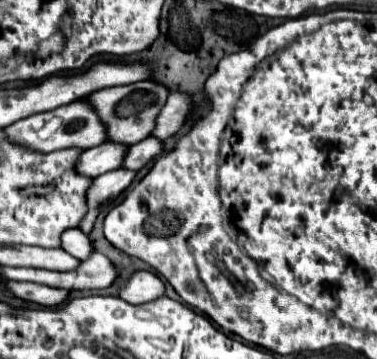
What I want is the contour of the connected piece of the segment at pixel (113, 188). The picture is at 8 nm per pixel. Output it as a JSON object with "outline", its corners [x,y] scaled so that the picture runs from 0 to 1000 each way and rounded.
{"outline":[[[313,468],[313,474],[297,474],[297,479],[281,479],[260,496],[249,496],[239,529],[233,529],[233,563],[239,563],[239,591],[228,596],[228,607],[218,613],[218,630],[212,641],[239,652],[244,635],[249,635],[249,618],[265,596],[265,574],[292,557],[292,552],[308,552],[318,546],[345,513],[350,501],[361,496],[361,479],[355,474],[334,474],[334,468]]]}

